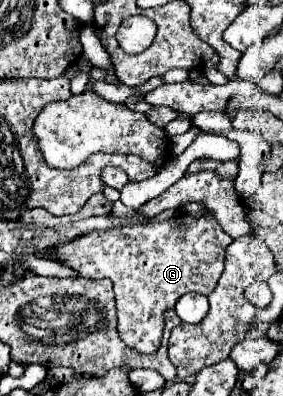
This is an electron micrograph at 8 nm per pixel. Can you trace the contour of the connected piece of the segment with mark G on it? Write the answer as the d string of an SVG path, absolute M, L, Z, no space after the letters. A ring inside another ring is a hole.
M178 212L170 220L150 222L150 224L128 224L124 228L114 228L106 232L90 232L78 236L68 244L56 246L52 262L58 262L70 270L76 270L84 278L110 278L116 284L116 306L118 306L118 332L126 346L138 350L140 354L154 354L160 348L165 326L164 312L172 308L180 296L188 292L198 292L208 296L222 274L226 248L232 238L220 228L214 214L208 212L200 218L192 218L186 212Z

